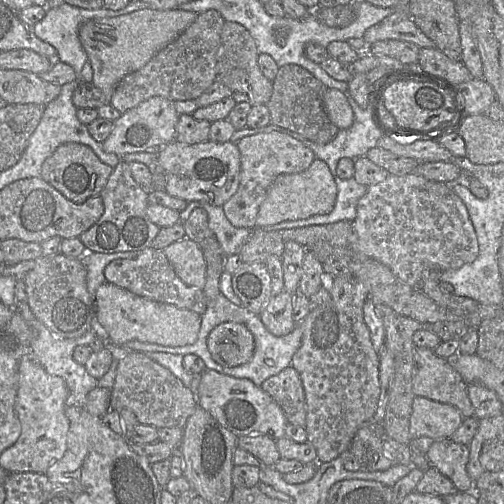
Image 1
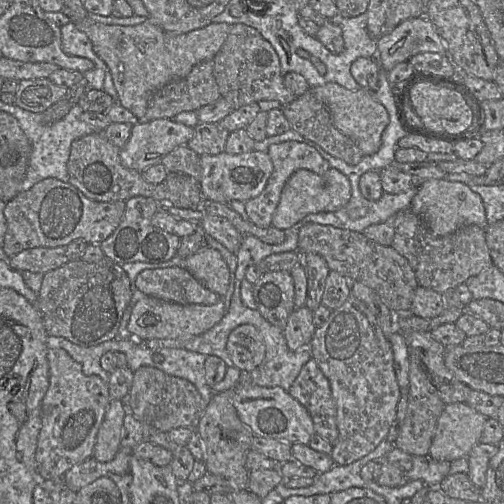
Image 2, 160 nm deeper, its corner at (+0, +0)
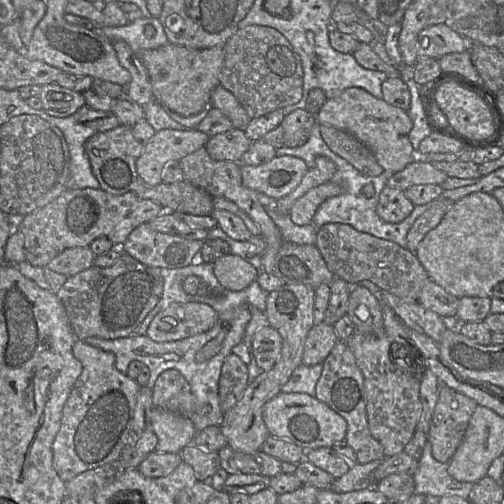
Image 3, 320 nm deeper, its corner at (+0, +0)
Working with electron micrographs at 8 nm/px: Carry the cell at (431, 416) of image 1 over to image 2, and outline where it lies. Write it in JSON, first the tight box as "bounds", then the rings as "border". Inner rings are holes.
{"bounds":[429,402,488,462],"border":[[[464,402],[446,404],[441,413],[430,447],[429,455],[439,461],[452,462],[467,458],[473,447],[480,443],[485,422],[488,419]]]}

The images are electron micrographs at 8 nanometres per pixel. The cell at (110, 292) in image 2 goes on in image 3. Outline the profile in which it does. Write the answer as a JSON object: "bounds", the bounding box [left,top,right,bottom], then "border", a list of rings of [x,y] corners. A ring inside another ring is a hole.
{"bounds":[57,253,163,340],"border":[[[127,253],[108,267],[92,267],[68,277],[57,292],[71,329],[78,340],[131,336],[161,299],[163,278],[158,268],[147,266]]]}

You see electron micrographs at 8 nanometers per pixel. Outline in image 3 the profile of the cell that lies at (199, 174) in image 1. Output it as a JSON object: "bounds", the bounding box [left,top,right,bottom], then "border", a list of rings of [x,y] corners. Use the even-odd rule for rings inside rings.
{"bounds":[241,156,308,199],"border":[[[276,156],[258,166],[241,165],[242,182],[257,193],[279,199],[300,184],[308,168],[301,158]]]}

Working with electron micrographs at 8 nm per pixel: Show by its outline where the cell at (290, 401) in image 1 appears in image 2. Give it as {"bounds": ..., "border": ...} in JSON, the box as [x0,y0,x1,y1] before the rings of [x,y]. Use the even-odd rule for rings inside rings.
{"bounds":[288,359,339,443],"border":[[[314,359],[304,364],[288,393],[309,412],[315,434],[334,443],[339,435],[337,406],[329,380]]]}

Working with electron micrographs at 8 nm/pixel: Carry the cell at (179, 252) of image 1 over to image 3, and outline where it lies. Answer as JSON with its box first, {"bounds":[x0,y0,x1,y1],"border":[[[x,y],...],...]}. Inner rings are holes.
{"bounds":[212,254,262,291],"border":[[[227,254],[212,263],[219,283],[230,291],[241,291],[256,281],[262,271],[250,261],[234,254]]]}

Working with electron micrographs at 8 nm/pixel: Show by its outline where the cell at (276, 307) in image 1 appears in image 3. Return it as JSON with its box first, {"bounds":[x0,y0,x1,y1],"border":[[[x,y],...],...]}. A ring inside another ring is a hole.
{"bounds":[303,322,340,366],"border":[[[316,322],[304,343],[303,363],[309,366],[322,364],[338,342],[340,340],[333,326]]]}

